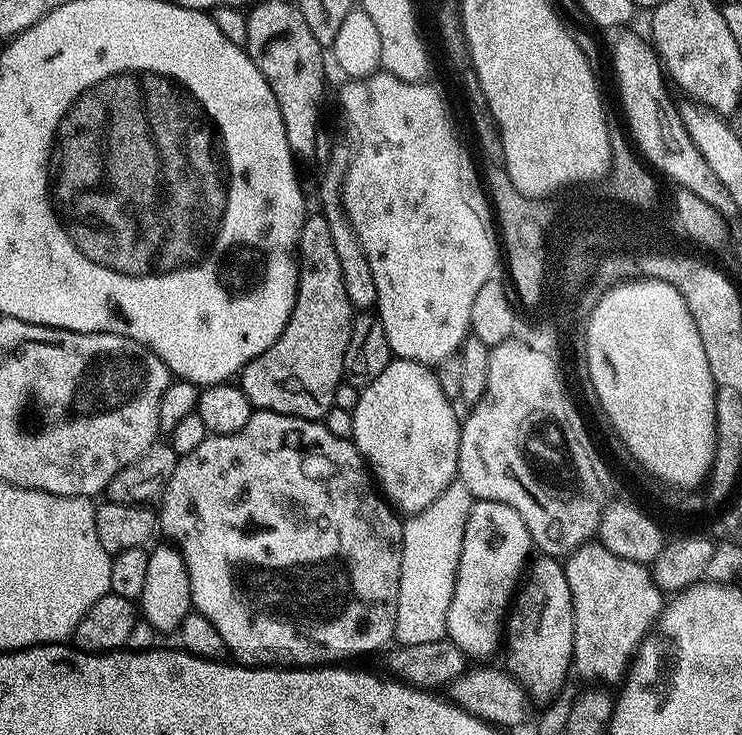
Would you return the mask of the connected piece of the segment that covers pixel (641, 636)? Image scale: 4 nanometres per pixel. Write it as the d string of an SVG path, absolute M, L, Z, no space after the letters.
M589 542L575 548L563 561L573 602L574 672L600 686L619 685L640 644L655 629L666 603L665 593L652 580L652 573L630 558L610 554L606 546Z

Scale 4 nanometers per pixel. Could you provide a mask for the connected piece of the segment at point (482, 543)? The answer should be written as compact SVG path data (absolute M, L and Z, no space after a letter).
M476 500L473 503L466 518L466 534L462 534L454 598L446 614L447 639L453 640L473 661L483 661L480 660L483 656L492 656L496 647L501 647L502 629L510 605L533 552L534 545L526 530L526 522L522 522L510 506L493 500Z

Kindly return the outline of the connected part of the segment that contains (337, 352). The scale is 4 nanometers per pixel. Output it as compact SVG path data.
M323 214L305 215L304 225L296 243L298 271L296 273L296 301L282 334L258 358L254 358L238 374L238 386L250 398L253 409L297 416L303 420L323 421L324 415L334 406L334 390L344 379L346 342L350 342L354 309L346 298L346 285L342 282L342 266L334 250L334 238Z

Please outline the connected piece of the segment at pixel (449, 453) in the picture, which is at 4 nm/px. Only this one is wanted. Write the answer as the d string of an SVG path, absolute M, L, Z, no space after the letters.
M393 358L370 382L362 389L358 398L358 406L352 411L354 434L351 441L364 457L368 471L374 477L379 491L390 501L393 509L400 514L411 514L426 510L446 486L457 479L458 442L460 441L461 417L456 417L452 409L453 401L442 390L435 371L427 364L419 364L413 360Z

